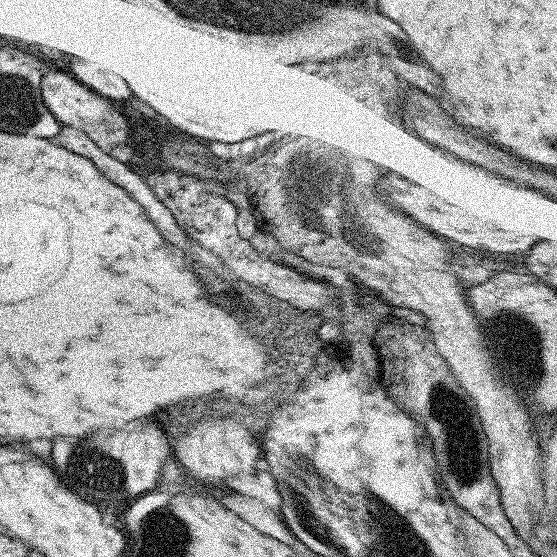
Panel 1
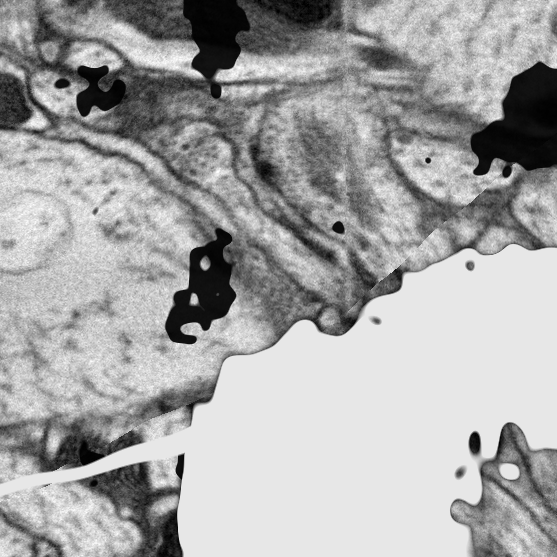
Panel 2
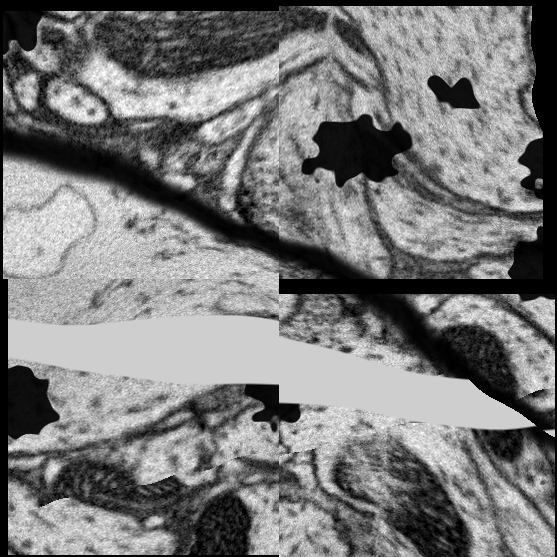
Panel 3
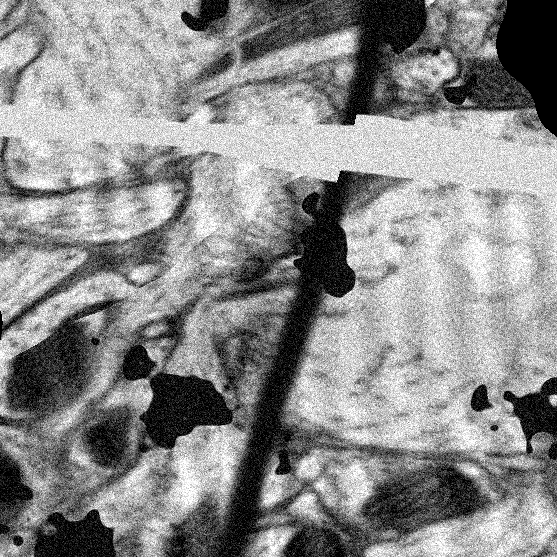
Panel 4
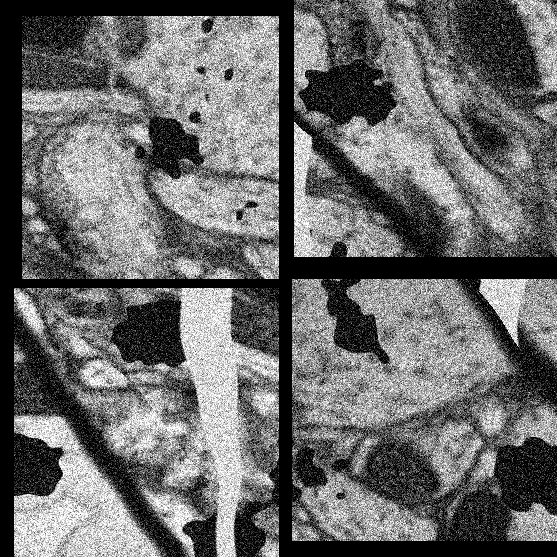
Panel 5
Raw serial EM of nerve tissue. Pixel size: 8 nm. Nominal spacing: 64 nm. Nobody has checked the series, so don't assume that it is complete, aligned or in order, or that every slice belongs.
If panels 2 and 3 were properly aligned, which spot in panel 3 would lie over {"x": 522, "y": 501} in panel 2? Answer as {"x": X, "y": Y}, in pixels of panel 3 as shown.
{"x": 548, "y": 515}

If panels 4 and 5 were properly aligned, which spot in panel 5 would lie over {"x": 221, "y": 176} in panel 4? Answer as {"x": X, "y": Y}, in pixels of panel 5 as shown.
{"x": 119, "y": 165}

